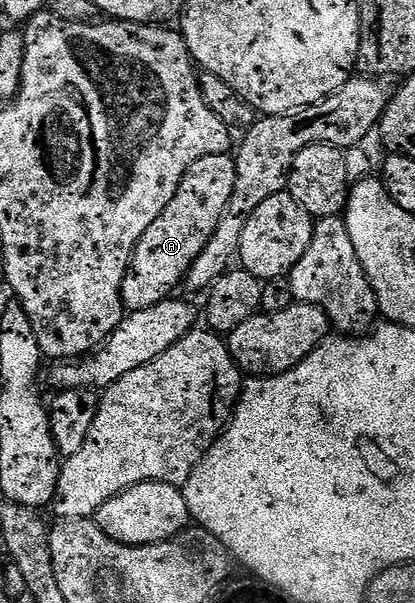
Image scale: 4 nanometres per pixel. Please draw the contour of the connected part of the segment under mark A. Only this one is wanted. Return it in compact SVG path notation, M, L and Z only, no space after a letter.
M213 154L193 162L179 183L173 202L151 223L149 230L137 242L135 253L123 273L123 307L127 312L145 310L168 299L178 284L187 279L187 272L197 258L209 246L209 238L217 230L229 198L233 198L233 186L237 182L234 159L227 154Z

